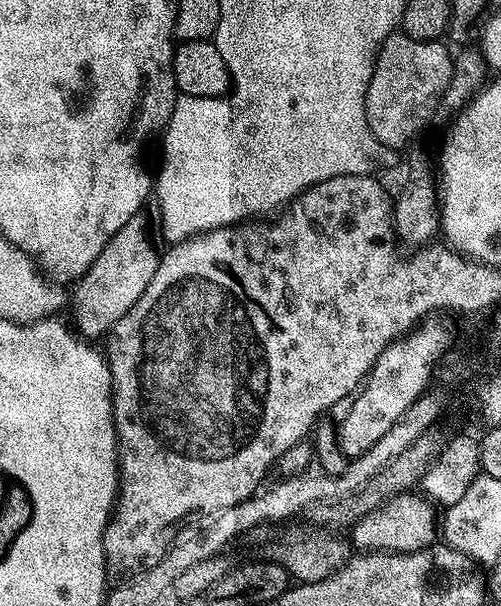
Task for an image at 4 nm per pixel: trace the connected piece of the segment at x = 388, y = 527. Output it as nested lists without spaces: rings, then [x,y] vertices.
[[[415,490],[400,492],[388,504],[383,504],[377,510],[373,510],[373,514],[369,514],[357,521],[349,532],[350,547],[358,550],[360,553],[419,552],[422,548],[432,547],[437,540],[437,512],[435,516],[435,511],[437,511],[436,505],[428,500],[426,495],[420,494]]]

